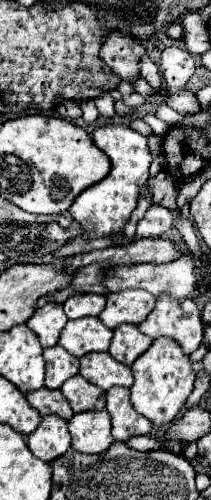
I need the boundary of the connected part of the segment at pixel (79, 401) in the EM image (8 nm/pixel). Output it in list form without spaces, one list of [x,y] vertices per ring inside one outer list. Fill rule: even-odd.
[[[74,376],[74,378],[66,380],[60,390],[76,414],[88,412],[88,410],[104,410],[104,406],[106,406],[104,392],[100,388],[96,388],[92,382],[84,380],[82,376]]]

